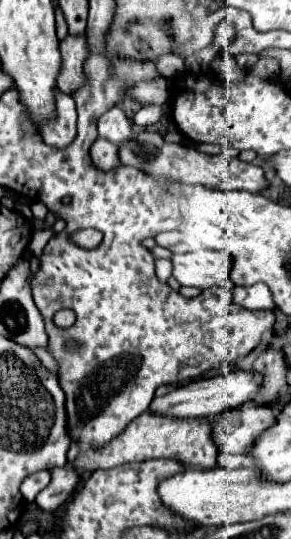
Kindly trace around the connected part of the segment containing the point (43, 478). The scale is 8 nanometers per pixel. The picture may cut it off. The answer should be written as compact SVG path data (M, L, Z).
M39 471L39 473L33 473L29 475L23 483L21 483L21 495L27 499L27 501L35 501L35 495L45 489L51 481L51 473L49 471Z

